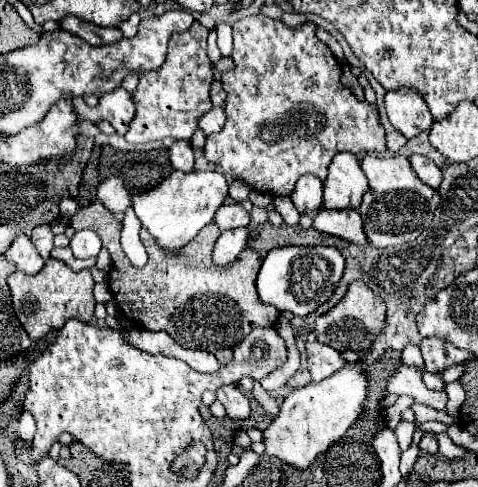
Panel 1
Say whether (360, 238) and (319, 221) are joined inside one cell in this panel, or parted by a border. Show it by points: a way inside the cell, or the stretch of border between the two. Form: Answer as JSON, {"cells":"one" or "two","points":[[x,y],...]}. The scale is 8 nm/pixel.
{"cells":"one","points":[[340,228]]}

